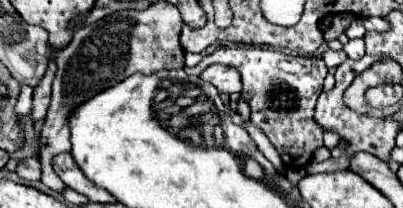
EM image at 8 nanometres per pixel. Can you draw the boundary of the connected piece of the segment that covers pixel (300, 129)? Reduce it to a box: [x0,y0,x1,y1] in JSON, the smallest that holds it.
[184,47,328,169]

